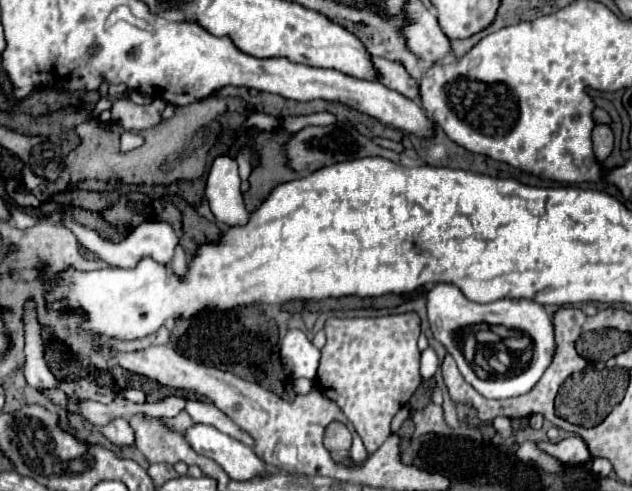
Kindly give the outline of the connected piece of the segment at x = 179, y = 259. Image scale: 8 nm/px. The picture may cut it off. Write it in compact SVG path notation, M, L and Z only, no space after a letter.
M177 246L175 248L175 254L173 254L173 258L171 258L171 262L169 262L169 266L171 268L175 268L175 272L177 272L177 276L181 276L181 274L185 274L185 260L187 260L187 256L185 256L185 250L181 248L181 246Z

